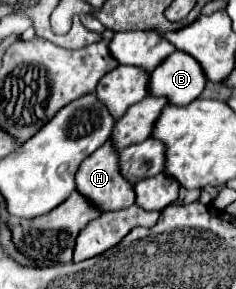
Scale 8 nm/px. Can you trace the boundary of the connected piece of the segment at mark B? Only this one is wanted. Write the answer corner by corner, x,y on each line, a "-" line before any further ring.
186,52
170,54
150,76
150,94
166,96
170,104
184,106
200,96
206,86
206,74
198,60

